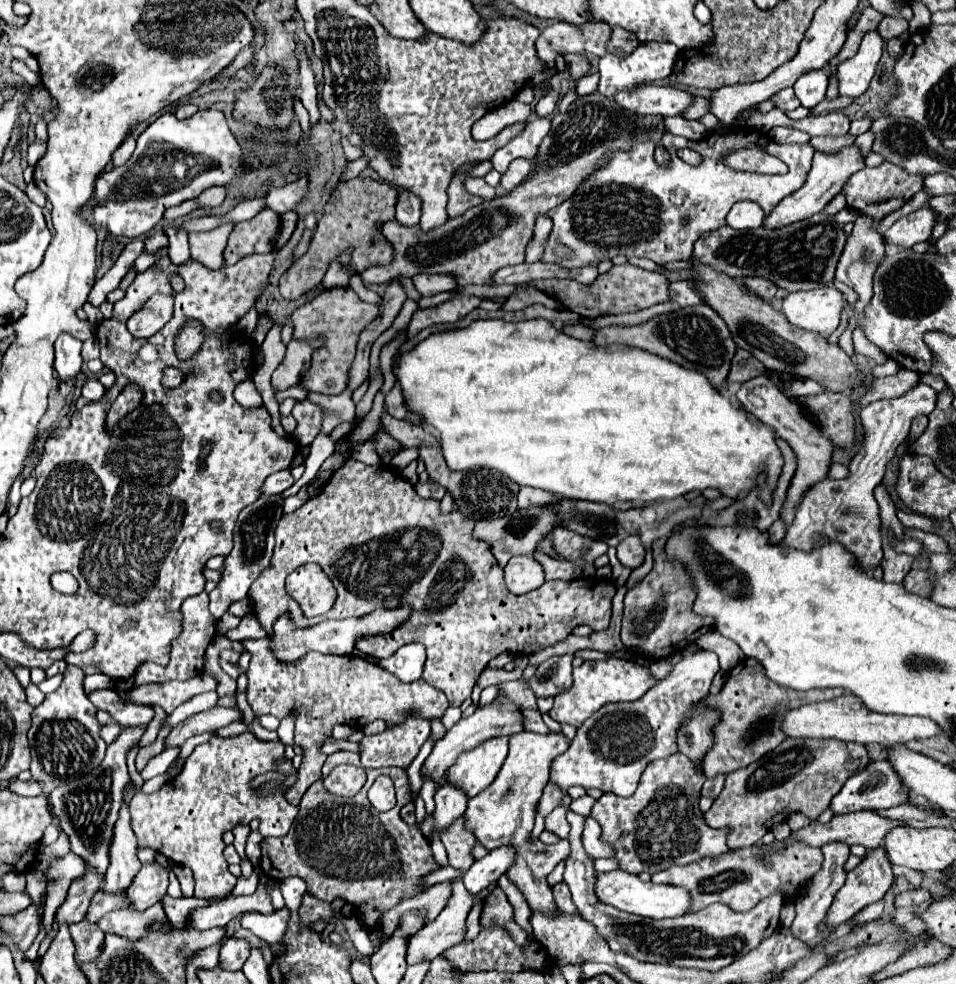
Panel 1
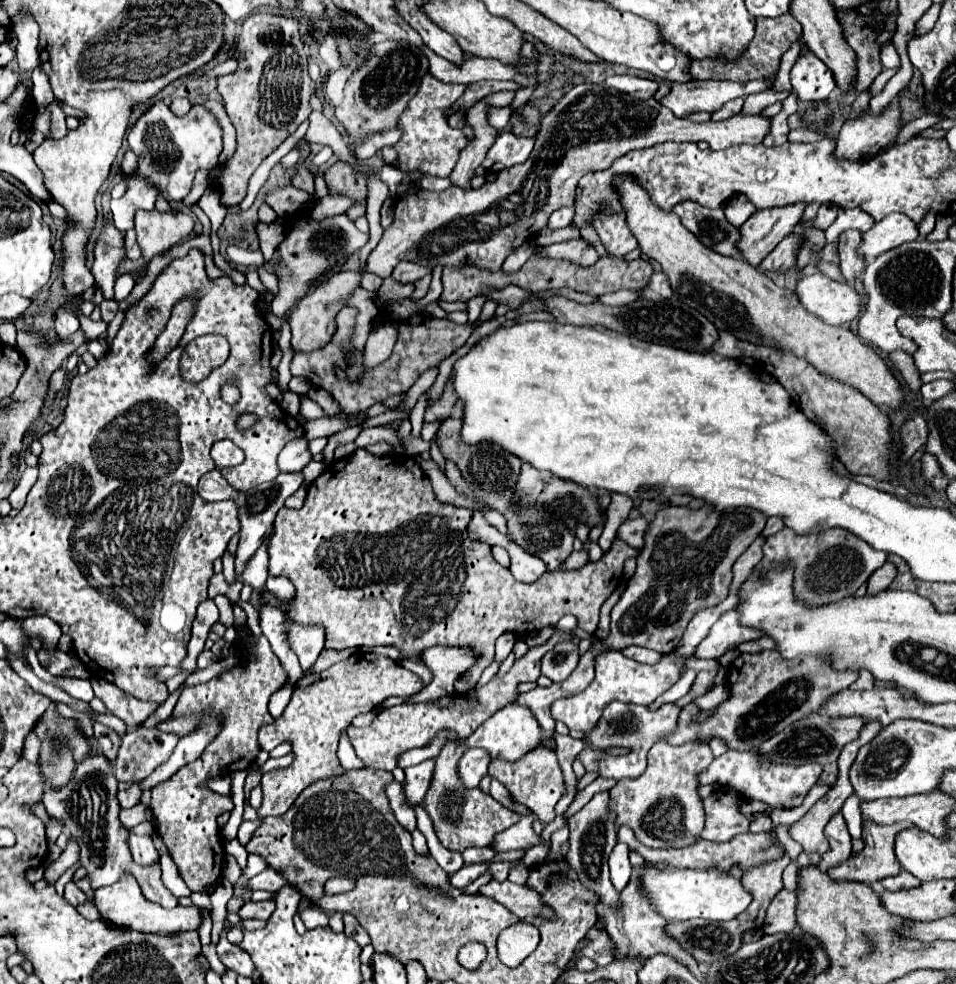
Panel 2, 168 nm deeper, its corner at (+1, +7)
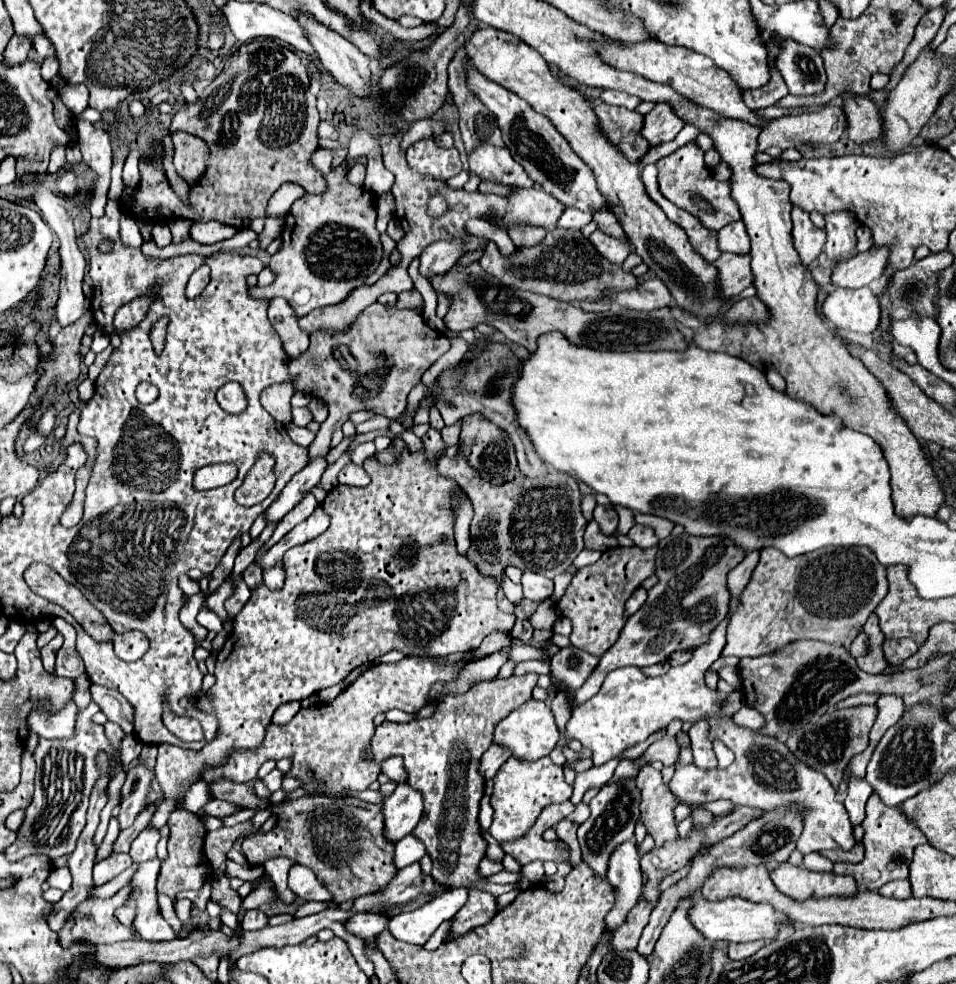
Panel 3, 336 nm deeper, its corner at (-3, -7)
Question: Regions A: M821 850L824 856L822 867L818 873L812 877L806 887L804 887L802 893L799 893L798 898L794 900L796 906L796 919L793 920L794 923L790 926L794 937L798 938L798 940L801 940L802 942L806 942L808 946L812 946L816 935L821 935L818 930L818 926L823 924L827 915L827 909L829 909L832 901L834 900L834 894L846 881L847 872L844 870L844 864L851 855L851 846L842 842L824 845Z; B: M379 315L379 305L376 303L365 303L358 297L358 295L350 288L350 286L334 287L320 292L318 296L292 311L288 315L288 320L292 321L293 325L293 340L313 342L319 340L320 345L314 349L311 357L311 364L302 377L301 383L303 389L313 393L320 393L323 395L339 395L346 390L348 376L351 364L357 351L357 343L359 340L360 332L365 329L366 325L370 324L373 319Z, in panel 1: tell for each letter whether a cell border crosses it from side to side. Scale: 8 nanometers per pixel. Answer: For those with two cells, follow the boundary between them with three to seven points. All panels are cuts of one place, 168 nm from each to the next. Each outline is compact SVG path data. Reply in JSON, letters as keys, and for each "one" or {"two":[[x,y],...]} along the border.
{"A":"one","B":"one"}

